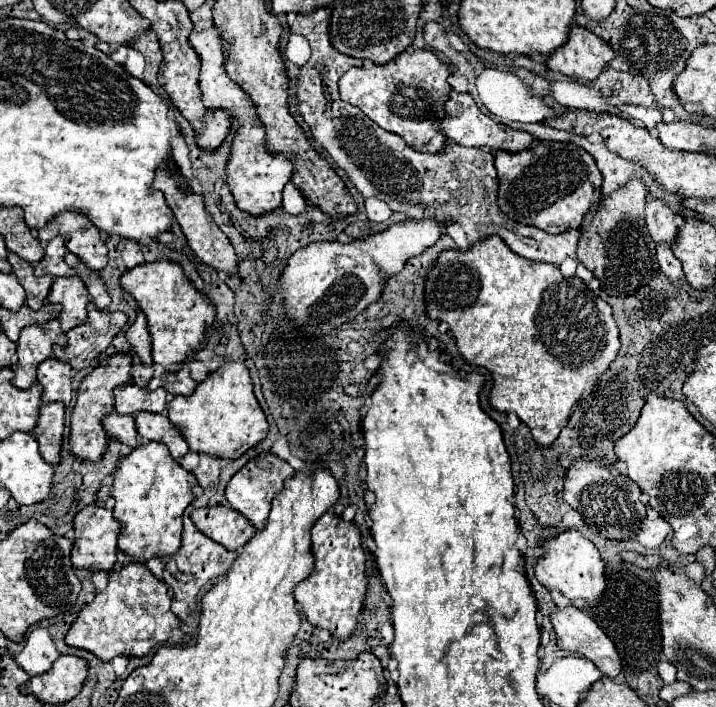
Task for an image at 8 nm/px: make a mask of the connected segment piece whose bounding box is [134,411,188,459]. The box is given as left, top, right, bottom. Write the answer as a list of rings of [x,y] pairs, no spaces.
[[[142,411],[142,413],[136,413],[134,417],[136,417],[138,435],[144,441],[164,443],[174,459],[178,459],[178,457],[182,457],[182,455],[188,453],[188,445],[186,445],[184,437],[170,423],[170,419],[166,417],[166,413],[148,413],[148,411]]]

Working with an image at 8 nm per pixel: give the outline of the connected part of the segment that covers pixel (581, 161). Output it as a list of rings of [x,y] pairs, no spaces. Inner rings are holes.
[[[544,141],[532,149],[508,153],[496,151],[498,171],[498,207],[512,221],[534,225],[546,233],[564,233],[578,229],[592,203],[600,199],[602,175],[592,155],[574,145]]]

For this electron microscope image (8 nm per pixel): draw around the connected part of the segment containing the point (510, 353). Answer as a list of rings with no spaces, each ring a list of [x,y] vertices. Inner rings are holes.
[[[488,237],[486,241],[478,241],[474,243],[466,253],[462,251],[456,251],[456,249],[450,249],[450,251],[442,251],[442,255],[438,257],[434,269],[428,273],[426,277],[426,311],[428,311],[428,317],[430,319],[440,319],[440,321],[446,321],[450,325],[450,331],[456,339],[456,345],[458,345],[458,351],[462,353],[462,357],[472,363],[472,365],[480,365],[480,367],[486,367],[490,373],[492,373],[492,379],[494,379],[494,385],[492,385],[492,391],[490,391],[490,405],[502,413],[516,413],[520,417],[522,423],[526,423],[530,427],[530,433],[534,437],[534,441],[538,445],[552,445],[552,441],[560,435],[560,431],[566,427],[570,415],[572,415],[572,409],[574,405],[584,399],[586,395],[592,393],[594,385],[598,383],[600,375],[610,367],[610,363],[616,359],[618,351],[620,351],[620,341],[618,341],[618,327],[616,327],[616,321],[612,317],[612,309],[606,301],[602,301],[600,297],[596,297],[582,279],[578,277],[570,277],[566,279],[560,269],[556,265],[550,265],[550,263],[538,263],[538,261],[530,261],[530,259],[524,259],[520,255],[516,255],[514,251],[508,249],[508,245],[500,239],[500,237]]]

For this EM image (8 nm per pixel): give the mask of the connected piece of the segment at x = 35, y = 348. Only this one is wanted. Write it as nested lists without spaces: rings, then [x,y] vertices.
[[[58,319],[44,325],[28,325],[24,331],[20,331],[18,363],[12,379],[14,387],[28,389],[36,381],[36,367],[40,361],[52,357],[54,343],[66,343],[66,335],[62,333]]]

